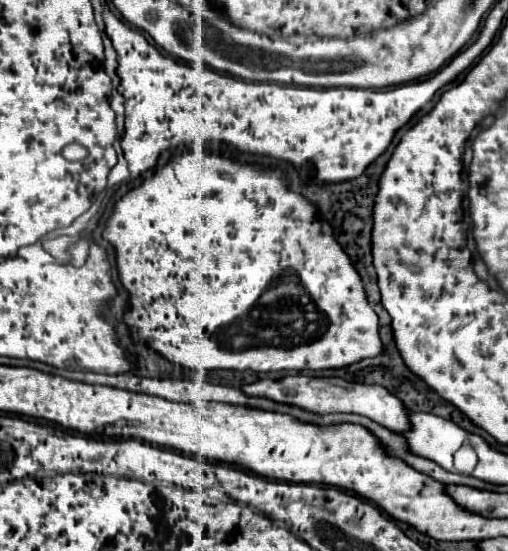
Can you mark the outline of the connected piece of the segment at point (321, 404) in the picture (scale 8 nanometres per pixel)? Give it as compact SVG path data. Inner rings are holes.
M285 376L281 380L259 380L253 384L245 384L241 388L247 396L263 396L271 398L275 402L287 402L295 404L303 410L317 412L317 414L329 414L329 412L353 412L367 416L383 426L387 426L393 432L407 432L411 428L409 412L405 404L391 394L387 388L379 384L359 384L359 382L347 382L343 378L315 378L315 376Z

